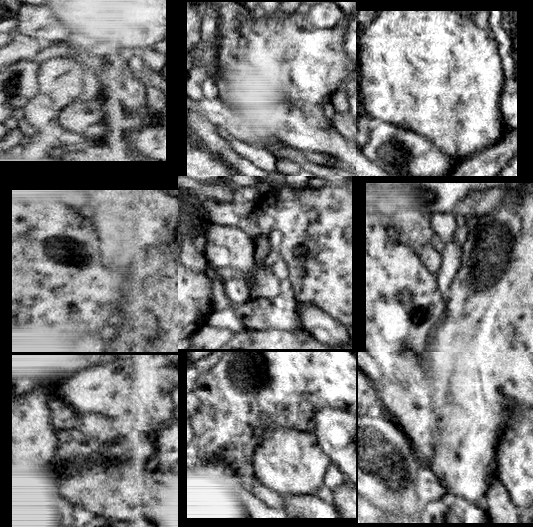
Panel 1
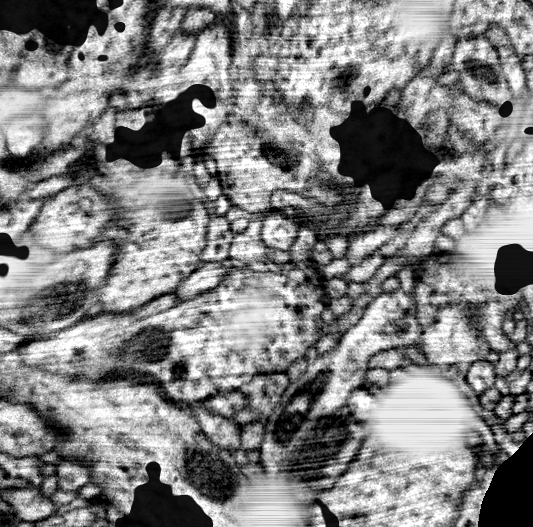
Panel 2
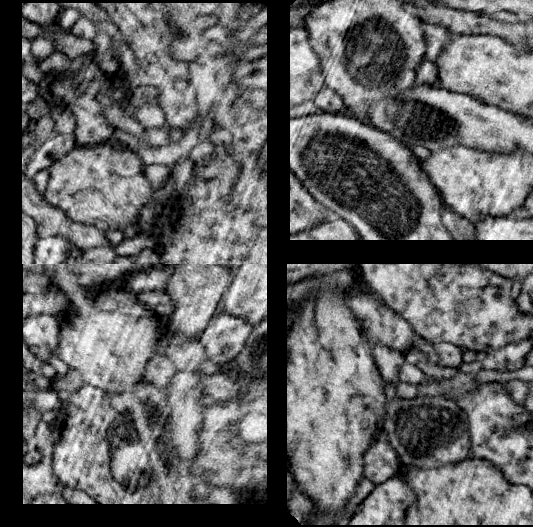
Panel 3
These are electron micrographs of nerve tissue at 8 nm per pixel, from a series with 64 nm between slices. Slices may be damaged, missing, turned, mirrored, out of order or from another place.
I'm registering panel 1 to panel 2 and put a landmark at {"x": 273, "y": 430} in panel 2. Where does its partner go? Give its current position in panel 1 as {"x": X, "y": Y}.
{"x": 436, "y": 206}

